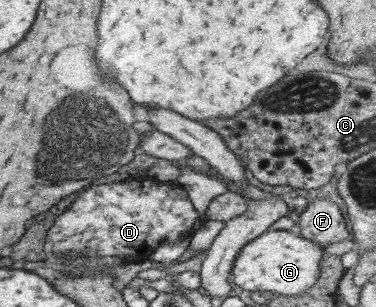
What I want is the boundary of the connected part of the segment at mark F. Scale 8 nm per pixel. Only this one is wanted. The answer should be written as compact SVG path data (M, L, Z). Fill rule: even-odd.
M318 196L300 210L299 225L295 231L303 239L323 248L351 235L343 208L339 208L339 204L326 197Z

